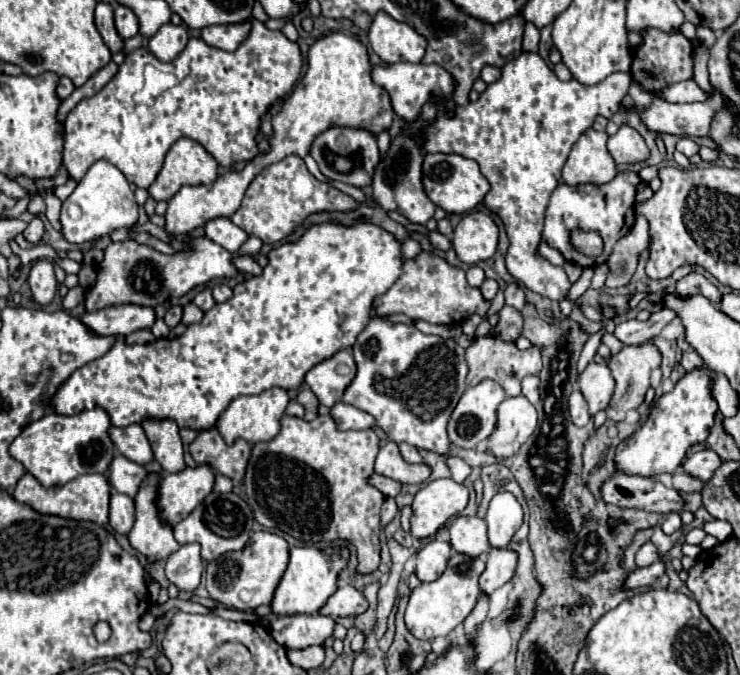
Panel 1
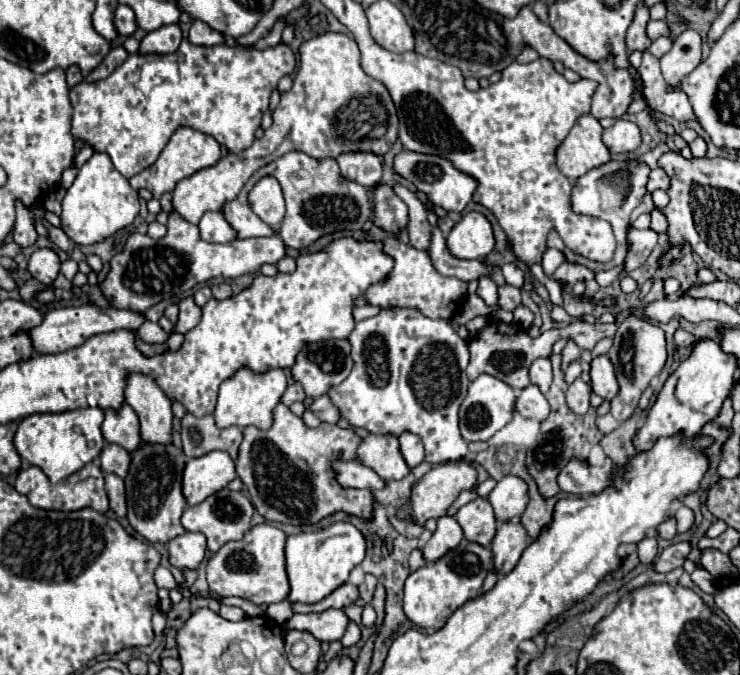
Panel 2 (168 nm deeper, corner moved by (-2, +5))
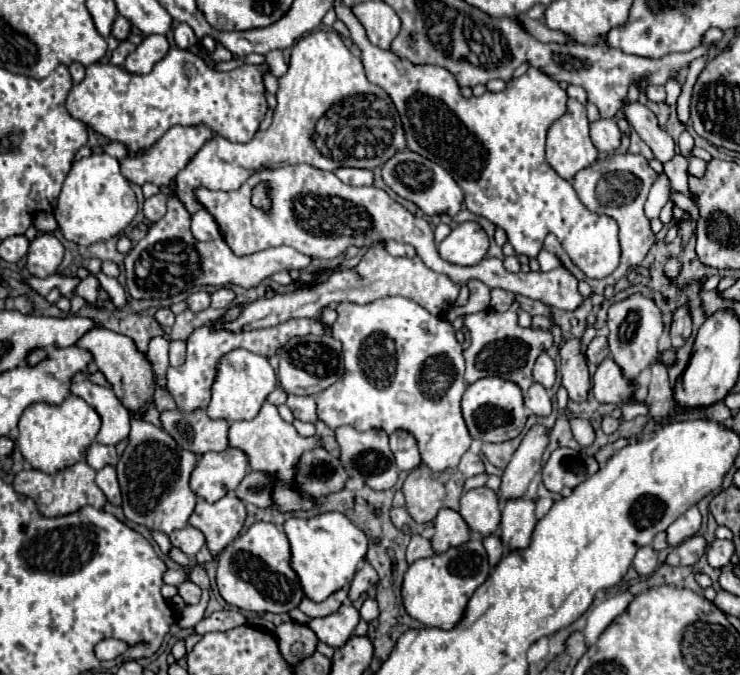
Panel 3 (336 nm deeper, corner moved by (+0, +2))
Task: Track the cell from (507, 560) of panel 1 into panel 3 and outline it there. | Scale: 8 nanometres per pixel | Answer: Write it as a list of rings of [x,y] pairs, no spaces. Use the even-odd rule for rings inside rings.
[[[518,498],[518,500],[508,500],[504,504],[500,538],[506,550],[524,550],[530,544],[534,526],[536,526],[536,516],[532,500]]]

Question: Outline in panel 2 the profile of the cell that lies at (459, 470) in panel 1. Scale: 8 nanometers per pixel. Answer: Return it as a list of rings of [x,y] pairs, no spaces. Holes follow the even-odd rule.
[[[388,307],[380,309],[376,317],[356,323],[348,341],[354,359],[352,373],[340,385],[334,385],[328,391],[328,397],[352,427],[378,435],[400,435],[410,431],[422,439],[428,463],[460,461],[468,455],[468,443],[462,439],[458,427],[458,409],[470,385],[464,371],[470,355],[468,343],[454,331],[450,319],[430,319],[422,315],[420,309]]]

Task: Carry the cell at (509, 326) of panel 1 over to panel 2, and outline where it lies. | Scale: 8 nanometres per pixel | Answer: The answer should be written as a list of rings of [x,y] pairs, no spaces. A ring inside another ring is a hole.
[[[500,285],[498,287],[498,305],[502,309],[508,309],[508,311],[514,311],[518,305],[520,305],[520,289],[518,287],[512,287],[512,285]]]

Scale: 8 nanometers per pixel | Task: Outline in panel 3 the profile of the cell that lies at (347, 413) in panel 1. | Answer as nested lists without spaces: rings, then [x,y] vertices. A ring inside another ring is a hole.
[[[288,396],[288,408],[292,410],[294,418],[302,420],[302,422],[312,422],[316,424],[318,422],[318,416],[316,416],[316,402],[312,396]]]

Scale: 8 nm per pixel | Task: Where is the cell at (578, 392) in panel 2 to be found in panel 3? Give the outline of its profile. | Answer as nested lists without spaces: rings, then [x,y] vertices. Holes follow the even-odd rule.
[[[568,340],[560,348],[560,356],[562,356],[562,364],[560,364],[562,384],[568,390],[570,400],[574,402],[586,400],[590,390],[590,376],[588,376],[586,358],[580,356],[578,352],[578,340]]]

